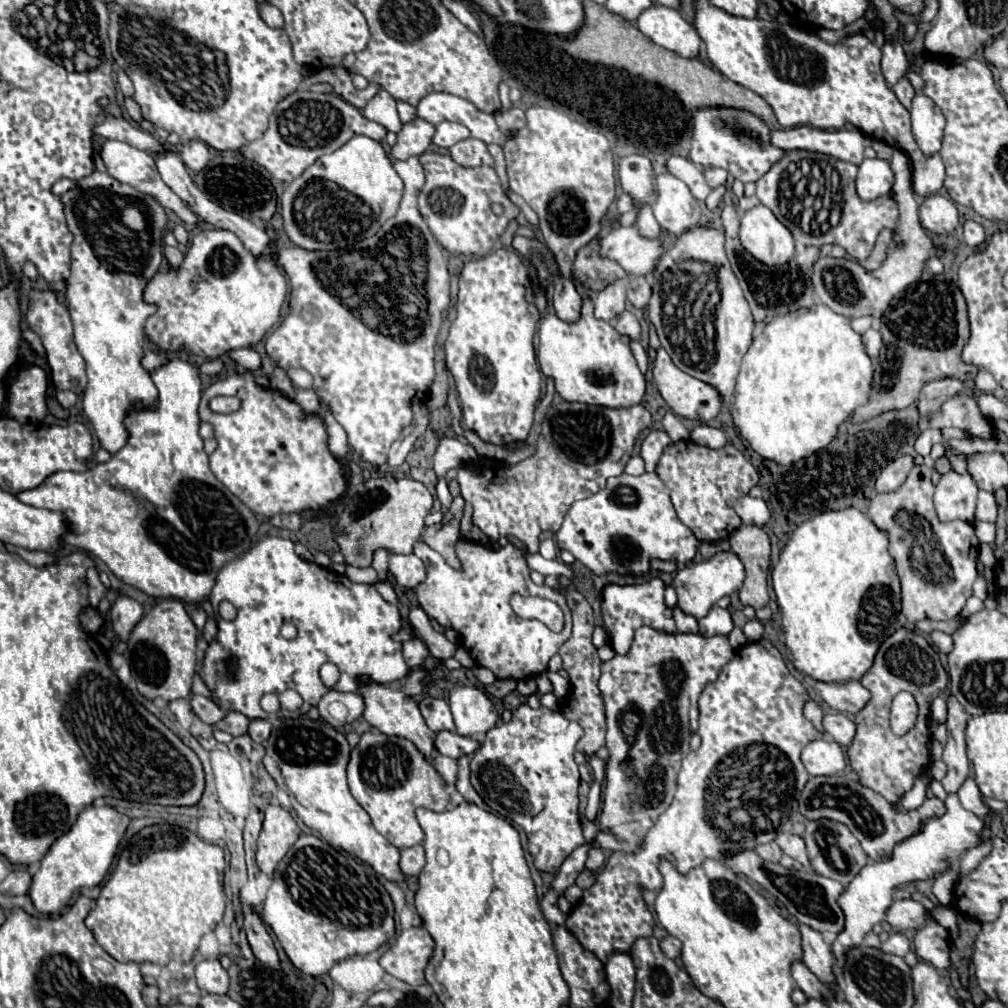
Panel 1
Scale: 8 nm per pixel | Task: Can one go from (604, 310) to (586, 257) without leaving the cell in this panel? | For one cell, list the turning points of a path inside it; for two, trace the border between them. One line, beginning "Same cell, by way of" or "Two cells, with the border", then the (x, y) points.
Two cells, with the border (594, 295), (603, 290), (603, 288), (606, 288), (610, 283), (615, 282), (615, 280), (624, 278), (628, 275)

